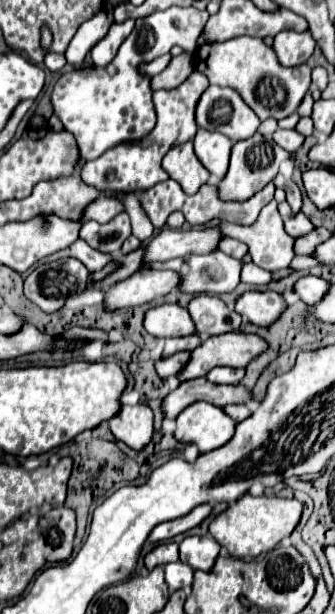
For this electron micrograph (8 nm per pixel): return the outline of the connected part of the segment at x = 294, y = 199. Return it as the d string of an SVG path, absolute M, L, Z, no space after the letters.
M289 181L285 185L285 191L287 191L287 203L291 205L293 213L297 215L301 211L301 191L299 191L299 187L293 181Z

